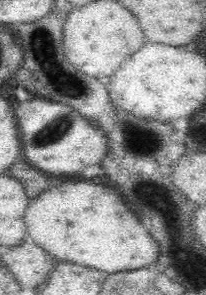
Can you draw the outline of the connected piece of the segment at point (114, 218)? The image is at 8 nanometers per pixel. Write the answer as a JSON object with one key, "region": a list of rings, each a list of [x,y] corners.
{"region":[[[86,181],[49,187],[28,203],[24,224],[31,241],[55,261],[72,262],[112,274],[158,265],[158,245],[144,225],[124,207],[118,191]]]}

